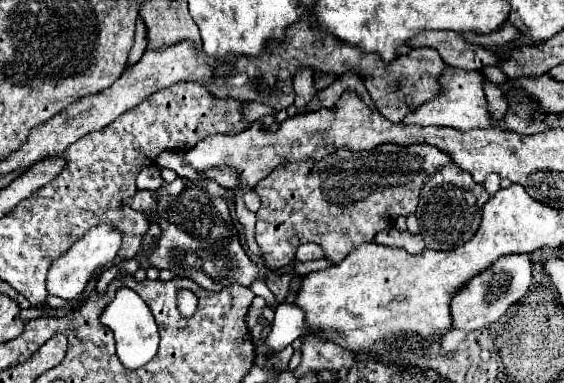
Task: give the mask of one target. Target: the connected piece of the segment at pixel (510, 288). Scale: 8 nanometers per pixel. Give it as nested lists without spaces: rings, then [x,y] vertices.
[[[507,254],[497,258],[487,270],[469,278],[457,294],[451,298],[451,318],[453,328],[463,328],[467,332],[483,328],[497,322],[511,304],[525,296],[531,284],[531,260],[527,254]]]

